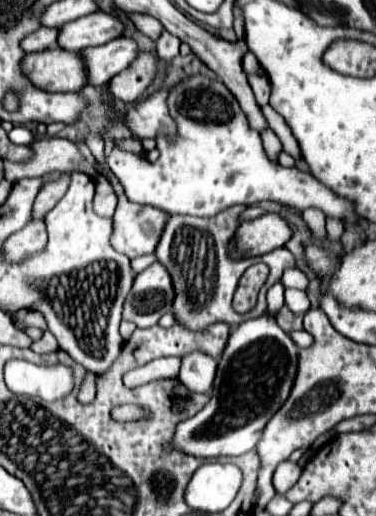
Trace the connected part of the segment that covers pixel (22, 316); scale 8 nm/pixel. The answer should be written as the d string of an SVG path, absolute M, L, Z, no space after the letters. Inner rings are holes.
M20 309L16 315L18 315L16 327L22 327L22 325L34 325L34 327L40 327L42 331L46 329L46 321L44 321L42 313L38 313L38 311L34 311L34 309Z

